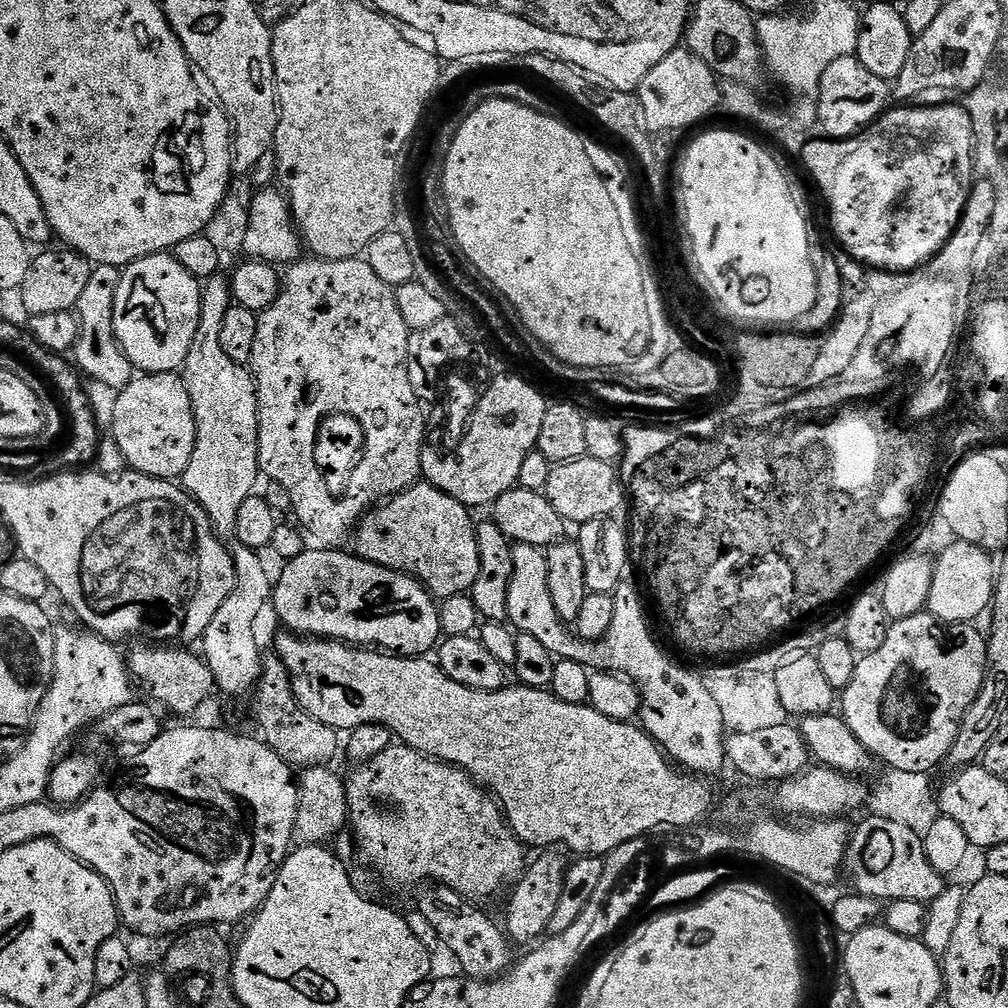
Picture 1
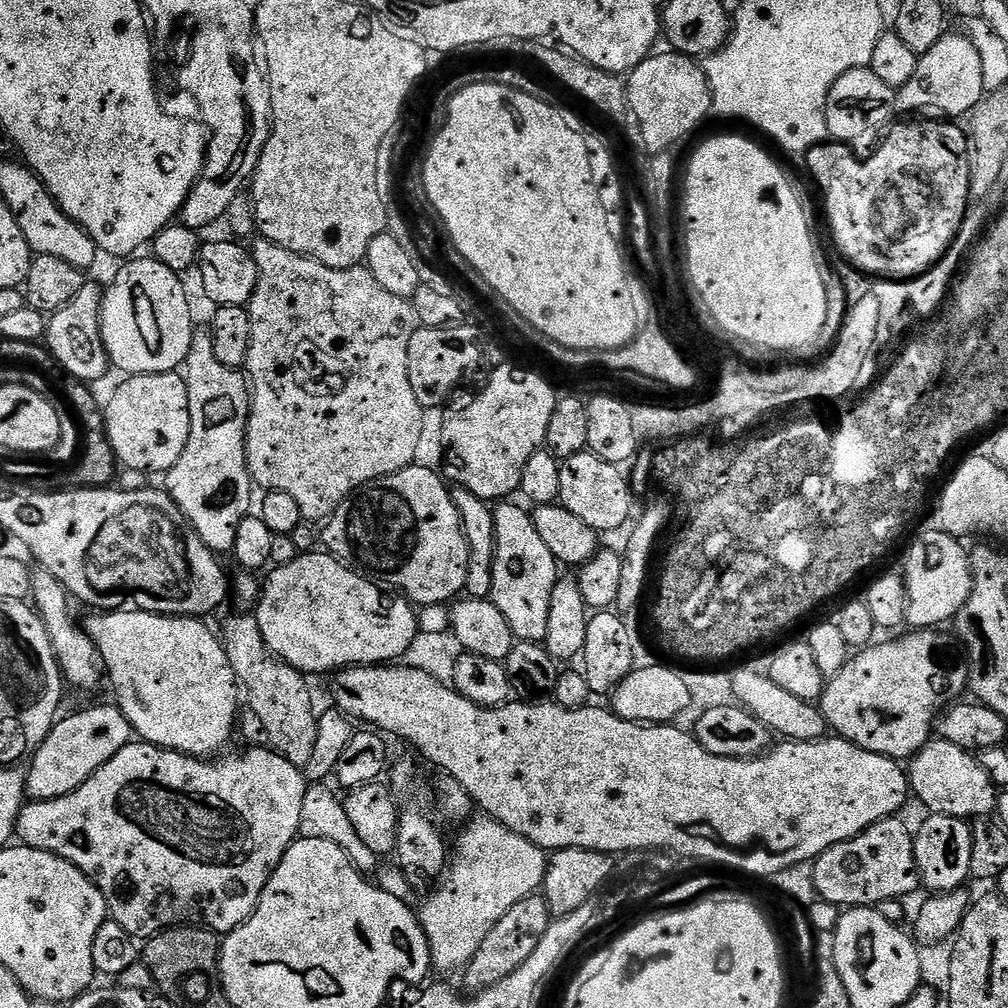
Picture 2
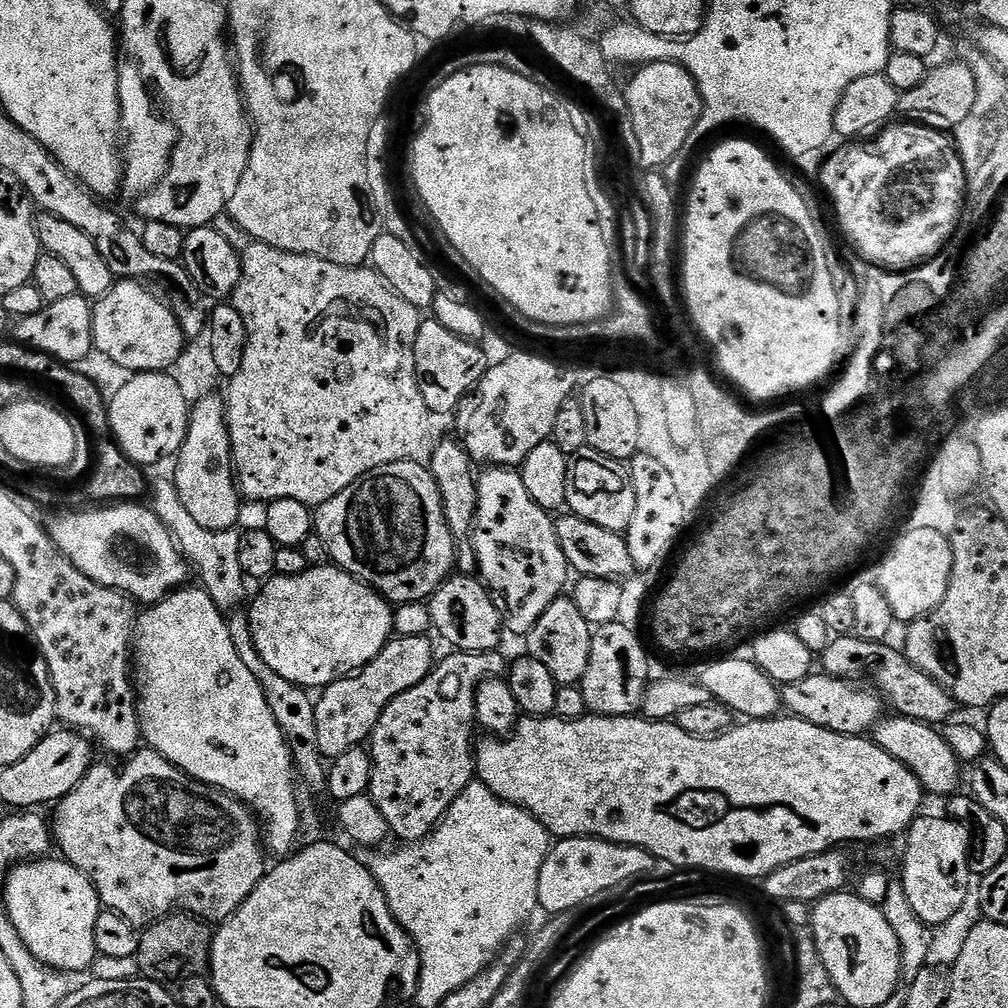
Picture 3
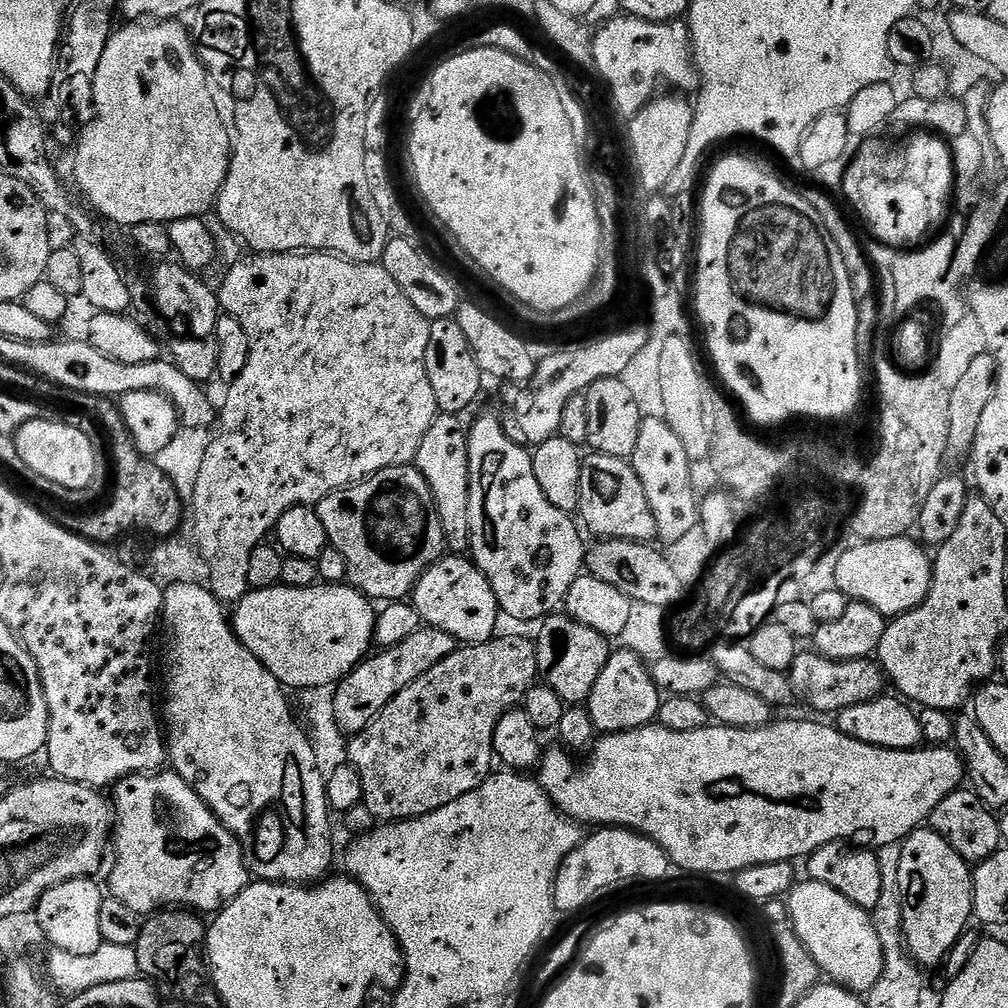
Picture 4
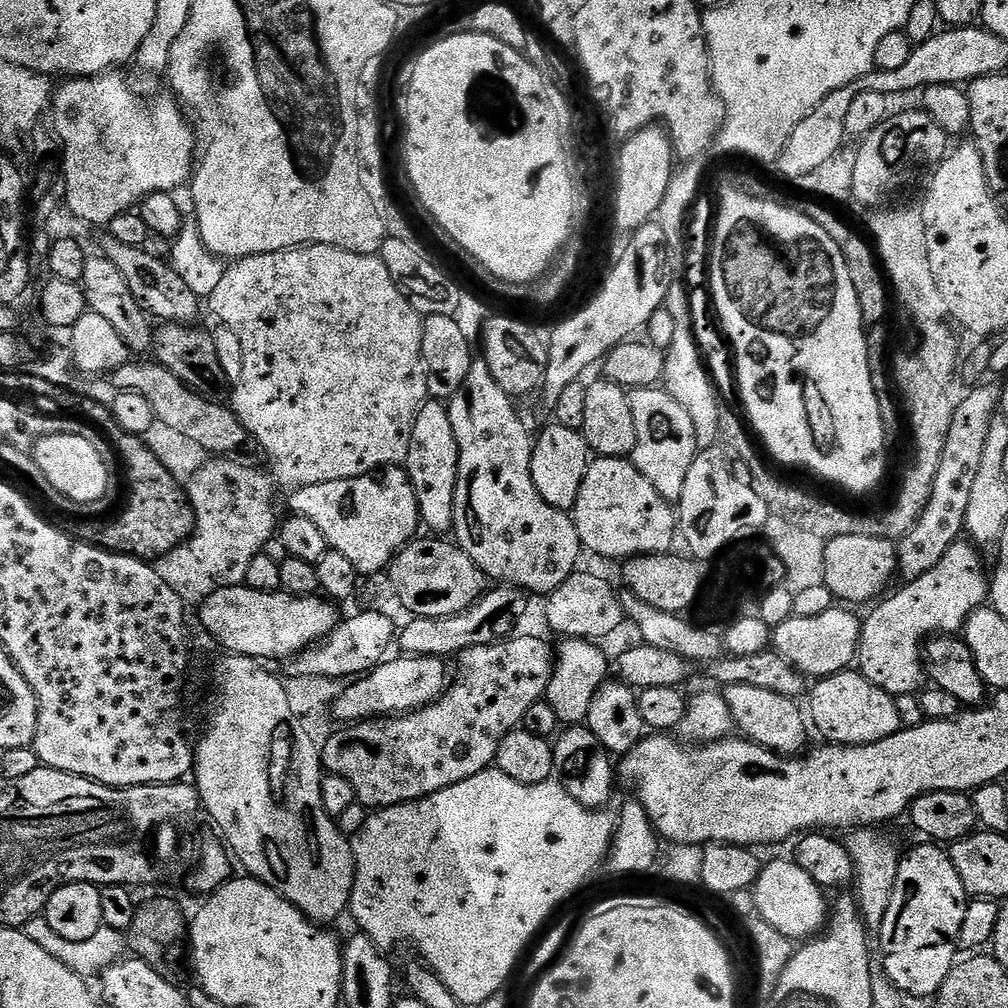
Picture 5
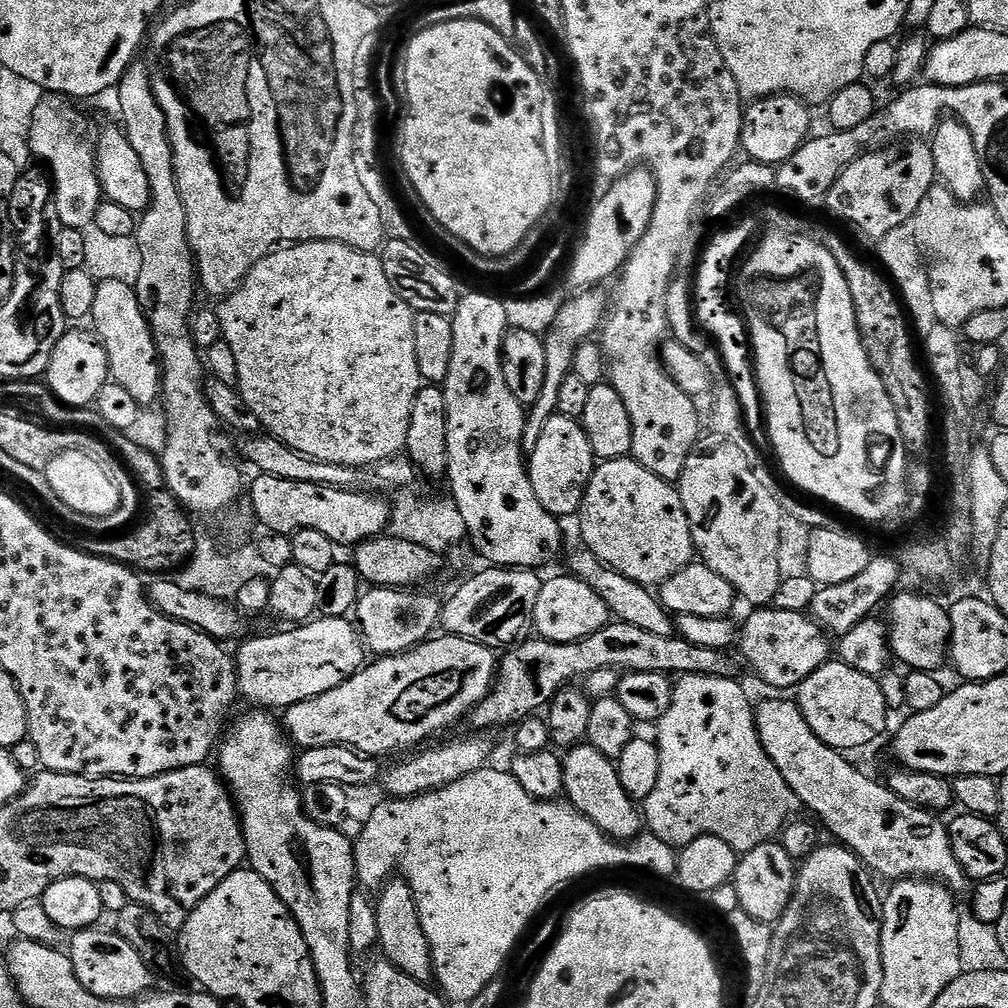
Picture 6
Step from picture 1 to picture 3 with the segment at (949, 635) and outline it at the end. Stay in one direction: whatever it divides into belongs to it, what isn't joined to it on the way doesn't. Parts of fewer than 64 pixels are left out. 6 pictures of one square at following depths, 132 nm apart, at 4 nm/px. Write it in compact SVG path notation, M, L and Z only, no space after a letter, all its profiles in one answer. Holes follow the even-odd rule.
M810 674L805 680L799 680L793 684L783 685L782 688L782 704L785 709L789 708L791 715L797 720L805 720L819 728L825 728L831 732L837 732L843 736L859 736L863 737L864 732L873 727L881 719L880 704L882 708L882 700L875 691L863 692L860 688L855 688L855 683L841 680L839 676L829 676L827 674Z

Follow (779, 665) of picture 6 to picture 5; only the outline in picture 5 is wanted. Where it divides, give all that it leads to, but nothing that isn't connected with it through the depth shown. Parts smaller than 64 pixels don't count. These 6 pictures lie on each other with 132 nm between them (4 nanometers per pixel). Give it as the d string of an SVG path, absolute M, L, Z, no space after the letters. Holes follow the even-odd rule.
M834 606L825 613L813 617L793 614L786 622L775 625L770 632L771 647L790 666L794 666L806 678L833 676L853 667L860 650L861 617L844 606Z

